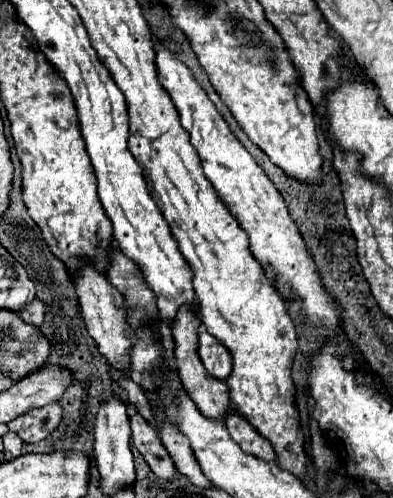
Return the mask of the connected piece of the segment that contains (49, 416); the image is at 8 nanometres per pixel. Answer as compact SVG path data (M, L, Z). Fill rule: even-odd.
M48 404L36 410L30 410L28 414L14 418L8 428L10 432L18 434L24 442L32 444L32 442L40 442L44 440L60 422L62 416L62 408L60 404Z

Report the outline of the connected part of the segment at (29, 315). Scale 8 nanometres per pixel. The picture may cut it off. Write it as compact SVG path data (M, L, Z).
M32 300L26 308L22 308L22 310L18 312L18 316L20 316L26 324L38 326L38 324L44 320L44 304L42 304L42 302Z

